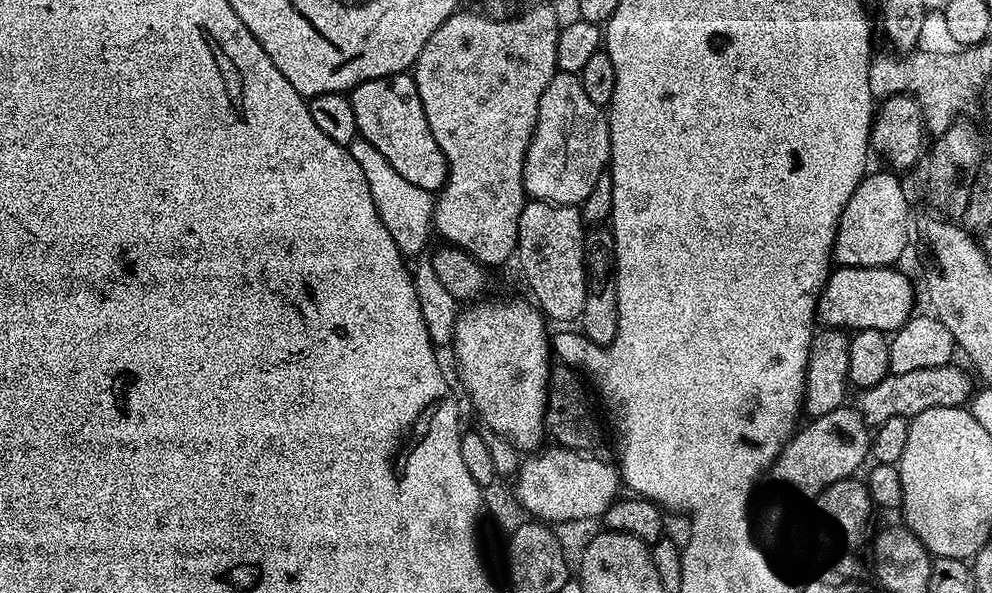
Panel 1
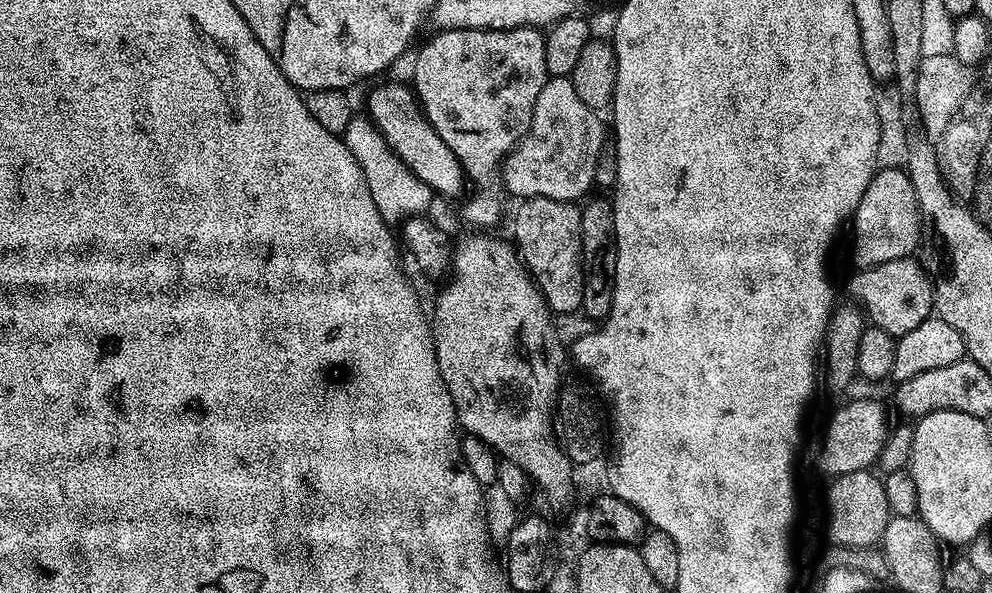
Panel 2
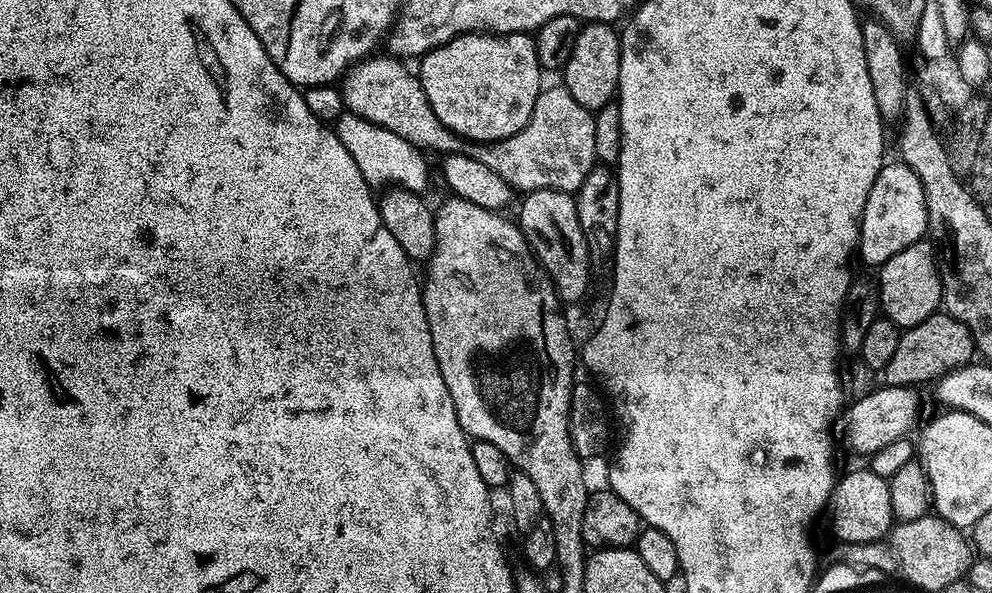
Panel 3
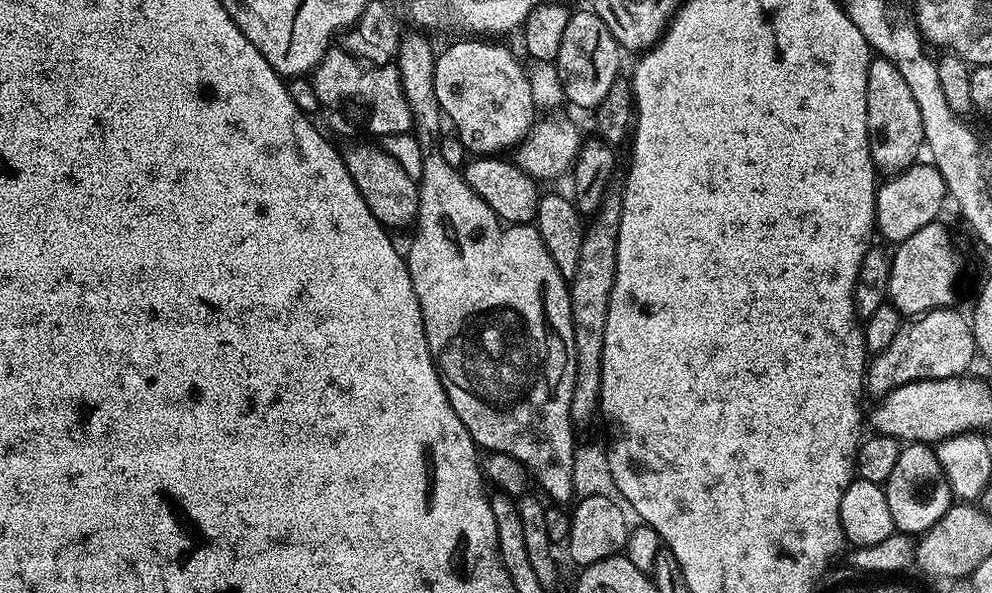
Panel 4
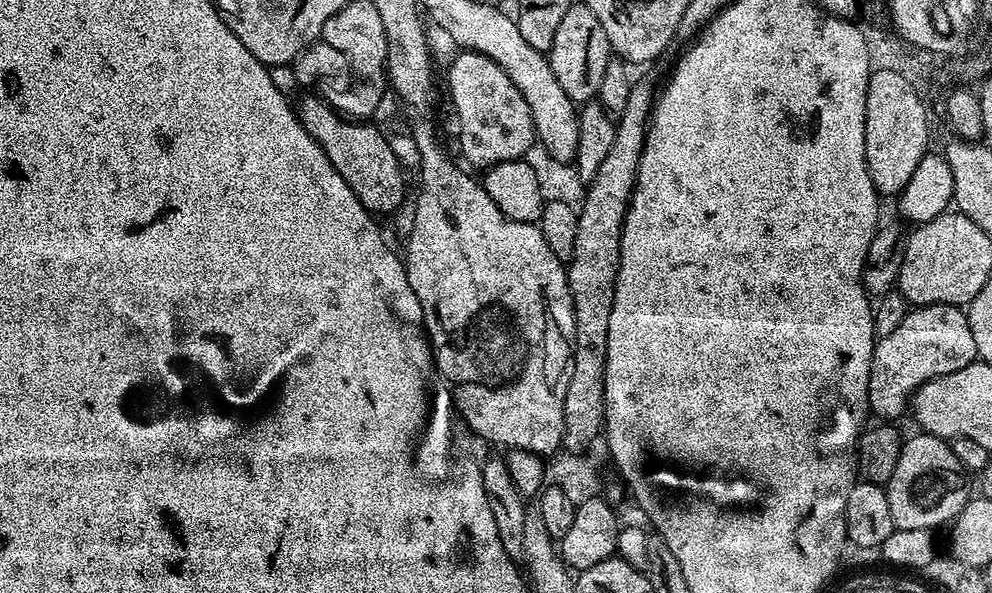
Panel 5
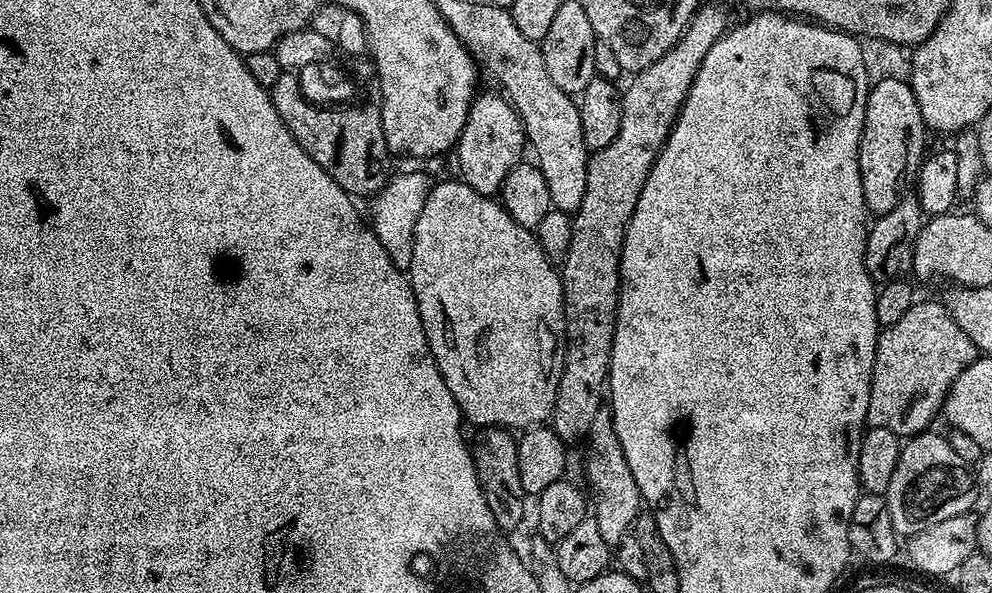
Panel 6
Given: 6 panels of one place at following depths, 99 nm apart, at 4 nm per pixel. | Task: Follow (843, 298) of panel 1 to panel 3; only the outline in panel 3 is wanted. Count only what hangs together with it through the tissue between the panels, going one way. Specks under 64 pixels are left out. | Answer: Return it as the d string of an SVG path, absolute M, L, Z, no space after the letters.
M927 239L906 246L894 258L879 265L878 287L880 290L880 307L883 315L896 323L897 328L907 330L918 326L926 318L930 318L941 307L940 269L938 256L933 245Z

